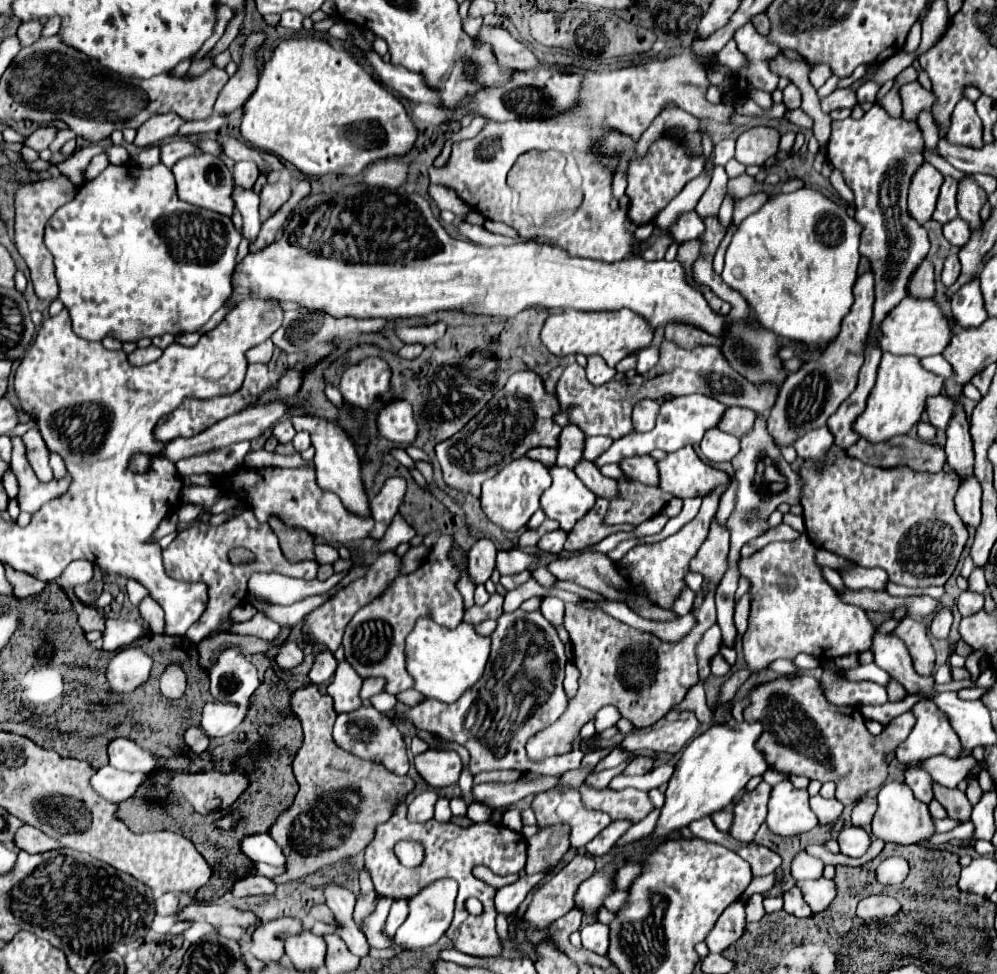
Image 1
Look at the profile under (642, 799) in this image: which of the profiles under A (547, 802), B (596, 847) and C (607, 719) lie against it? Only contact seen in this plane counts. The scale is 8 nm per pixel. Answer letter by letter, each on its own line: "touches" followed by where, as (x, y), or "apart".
A: touches (591, 808)
B: touches (624, 818)
C: apart

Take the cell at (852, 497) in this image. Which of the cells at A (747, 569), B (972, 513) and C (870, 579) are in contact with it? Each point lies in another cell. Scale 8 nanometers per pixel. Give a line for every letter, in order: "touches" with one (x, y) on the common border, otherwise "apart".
A: touches (810, 540)
B: touches (955, 507)
C: touches (883, 570)

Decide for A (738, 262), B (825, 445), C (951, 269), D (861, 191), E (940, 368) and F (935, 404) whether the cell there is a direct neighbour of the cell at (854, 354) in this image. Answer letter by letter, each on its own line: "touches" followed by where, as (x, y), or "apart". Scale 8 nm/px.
A: touches (847, 313)
B: touches (808, 432)
C: apart
D: touches (874, 298)
E: apart
F: apart

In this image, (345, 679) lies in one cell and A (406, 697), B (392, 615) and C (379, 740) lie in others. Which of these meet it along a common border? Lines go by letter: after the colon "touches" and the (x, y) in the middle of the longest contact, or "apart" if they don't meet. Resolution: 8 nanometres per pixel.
A: apart
B: touches (354, 668)
C: touches (352, 710)

